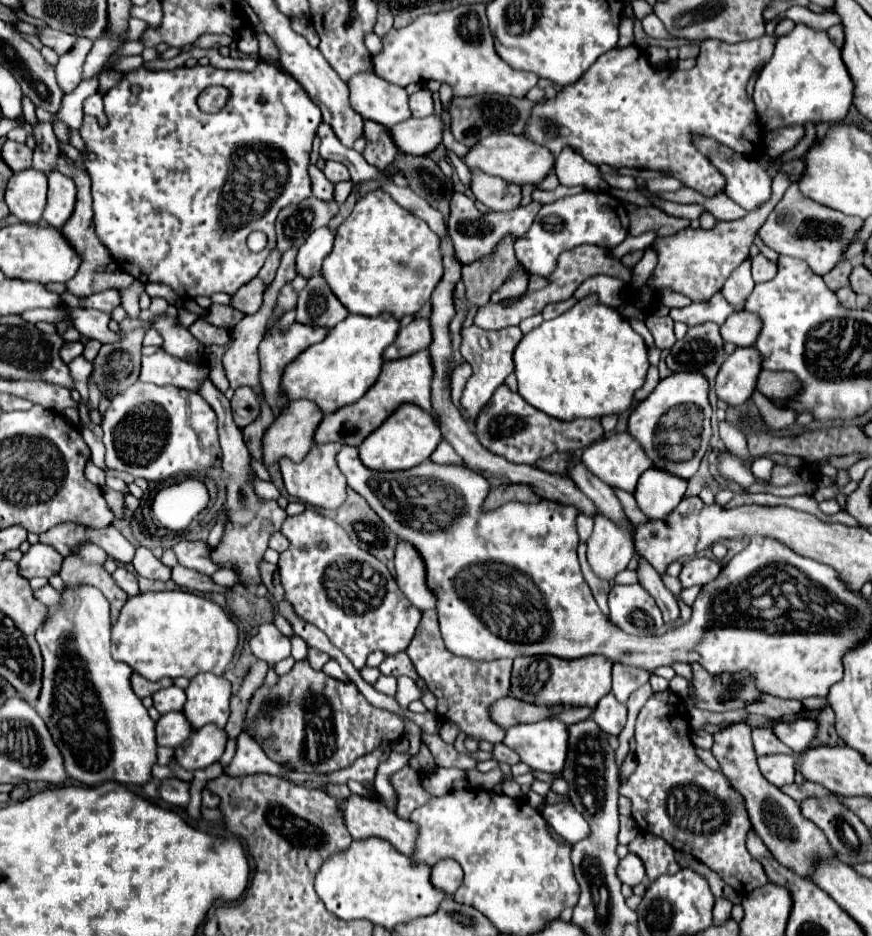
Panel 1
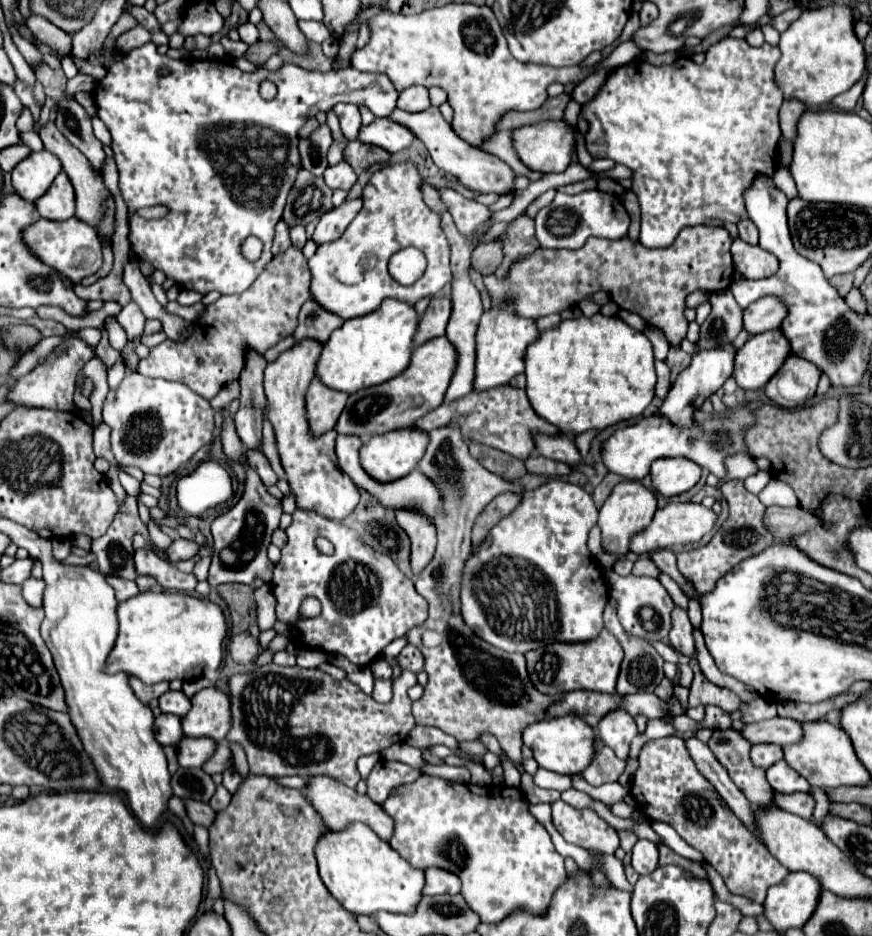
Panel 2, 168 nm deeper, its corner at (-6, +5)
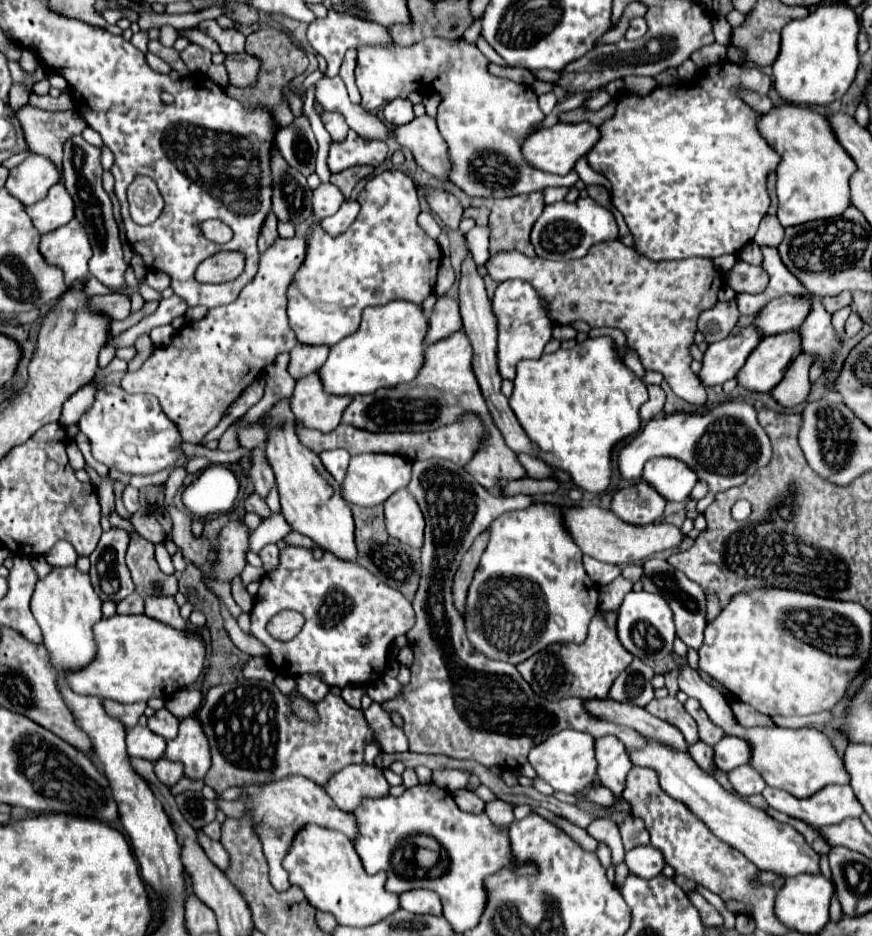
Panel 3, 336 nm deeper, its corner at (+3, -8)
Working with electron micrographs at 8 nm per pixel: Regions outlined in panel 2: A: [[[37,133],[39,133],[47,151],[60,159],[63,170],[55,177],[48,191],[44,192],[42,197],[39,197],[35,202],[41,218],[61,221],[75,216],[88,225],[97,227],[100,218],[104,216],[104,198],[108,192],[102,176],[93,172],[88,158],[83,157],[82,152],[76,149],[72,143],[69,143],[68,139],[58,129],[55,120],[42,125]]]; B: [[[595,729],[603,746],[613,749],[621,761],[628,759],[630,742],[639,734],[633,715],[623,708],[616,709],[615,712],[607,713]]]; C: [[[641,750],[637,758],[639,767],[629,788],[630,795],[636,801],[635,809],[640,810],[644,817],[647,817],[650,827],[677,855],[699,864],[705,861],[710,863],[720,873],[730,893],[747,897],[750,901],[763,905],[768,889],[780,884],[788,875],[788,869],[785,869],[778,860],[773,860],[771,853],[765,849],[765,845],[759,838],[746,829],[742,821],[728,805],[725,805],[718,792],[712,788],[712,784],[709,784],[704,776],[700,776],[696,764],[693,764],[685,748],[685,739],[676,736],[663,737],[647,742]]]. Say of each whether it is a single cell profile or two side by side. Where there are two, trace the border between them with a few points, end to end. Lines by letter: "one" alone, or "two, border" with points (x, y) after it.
A: two, border (63, 171), (73, 187), (75, 215)
B: one
C: two, border (649, 822), (660, 820), (669, 824), (690, 846), (696, 848), (705, 860)

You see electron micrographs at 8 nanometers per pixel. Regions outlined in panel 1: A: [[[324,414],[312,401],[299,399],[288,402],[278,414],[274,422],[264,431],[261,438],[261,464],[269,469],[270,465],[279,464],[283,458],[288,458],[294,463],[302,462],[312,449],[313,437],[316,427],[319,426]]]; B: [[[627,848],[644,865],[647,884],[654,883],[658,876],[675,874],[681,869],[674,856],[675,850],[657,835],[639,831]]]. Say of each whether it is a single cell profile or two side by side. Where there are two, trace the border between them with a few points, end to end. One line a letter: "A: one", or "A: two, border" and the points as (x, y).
A: one
B: one

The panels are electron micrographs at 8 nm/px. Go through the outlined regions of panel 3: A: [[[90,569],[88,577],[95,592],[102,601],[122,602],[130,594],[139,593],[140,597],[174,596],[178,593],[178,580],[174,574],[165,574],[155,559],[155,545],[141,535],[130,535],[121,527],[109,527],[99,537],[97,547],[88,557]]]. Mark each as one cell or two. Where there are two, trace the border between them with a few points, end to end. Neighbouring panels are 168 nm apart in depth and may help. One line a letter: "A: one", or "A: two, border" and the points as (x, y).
A: two, border (132, 535), (125, 551), (125, 563), (136, 592)

